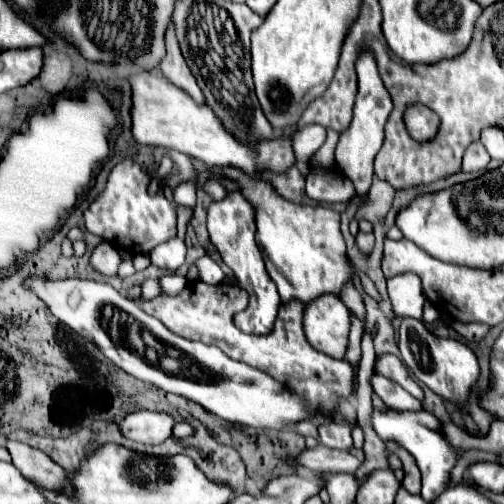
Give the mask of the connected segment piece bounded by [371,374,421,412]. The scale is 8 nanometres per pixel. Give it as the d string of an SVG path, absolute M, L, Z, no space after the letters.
M381 374L371 376L371 388L389 408L395 408L399 412L403 412L403 410L421 410L421 402L417 398L413 398L399 384L395 384L393 380L389 380Z

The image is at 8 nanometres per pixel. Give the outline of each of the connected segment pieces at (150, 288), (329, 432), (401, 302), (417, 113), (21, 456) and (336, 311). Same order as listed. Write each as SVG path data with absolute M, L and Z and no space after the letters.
M155 278L155 280L145 280L143 282L143 298L155 298L155 296L159 296L161 294L161 284L159 284L159 280Z
M323 422L319 426L319 442L327 448L347 450L353 446L351 440L351 428L341 422Z
M399 274L387 280L387 292L393 304L395 316L415 318L421 320L423 316L423 302L425 296L421 292L421 280L415 274Z
M409 104L405 112L405 128L415 142L433 140L439 132L439 116L423 104Z
M13 440L3 442L3 446L9 450L13 466L21 470L25 478L33 480L35 484L41 484L47 490L55 490L55 492L69 488L67 472L59 464L55 464L45 452L31 448L29 444L13 442Z
M333 294L315 298L303 316L309 344L333 358L345 358L349 336L349 308Z

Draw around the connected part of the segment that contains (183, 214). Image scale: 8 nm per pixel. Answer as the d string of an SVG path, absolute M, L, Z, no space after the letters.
M178 206L177 208L177 236L185 239L186 228L189 220L191 219L191 210L187 210L185 206Z

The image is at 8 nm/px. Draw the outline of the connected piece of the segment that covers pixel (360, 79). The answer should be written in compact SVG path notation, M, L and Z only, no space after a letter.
M365 48L363 52L359 52L355 68L357 68L357 86L359 86L357 102L355 102L355 116L353 116L351 126L339 138L339 144L335 150L335 162L341 166L345 176L355 184L357 192L369 192L371 178L373 178L373 160L383 144L383 128L393 110L393 104L391 104L389 92L385 90L379 78L377 62L371 50Z

